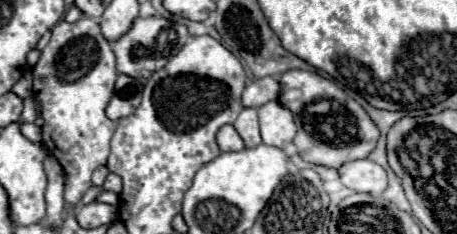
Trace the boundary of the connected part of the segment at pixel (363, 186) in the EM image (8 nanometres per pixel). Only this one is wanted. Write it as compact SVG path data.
M371 159L365 161L351 161L339 169L343 185L353 191L379 195L387 189L387 173L381 165L373 163Z

